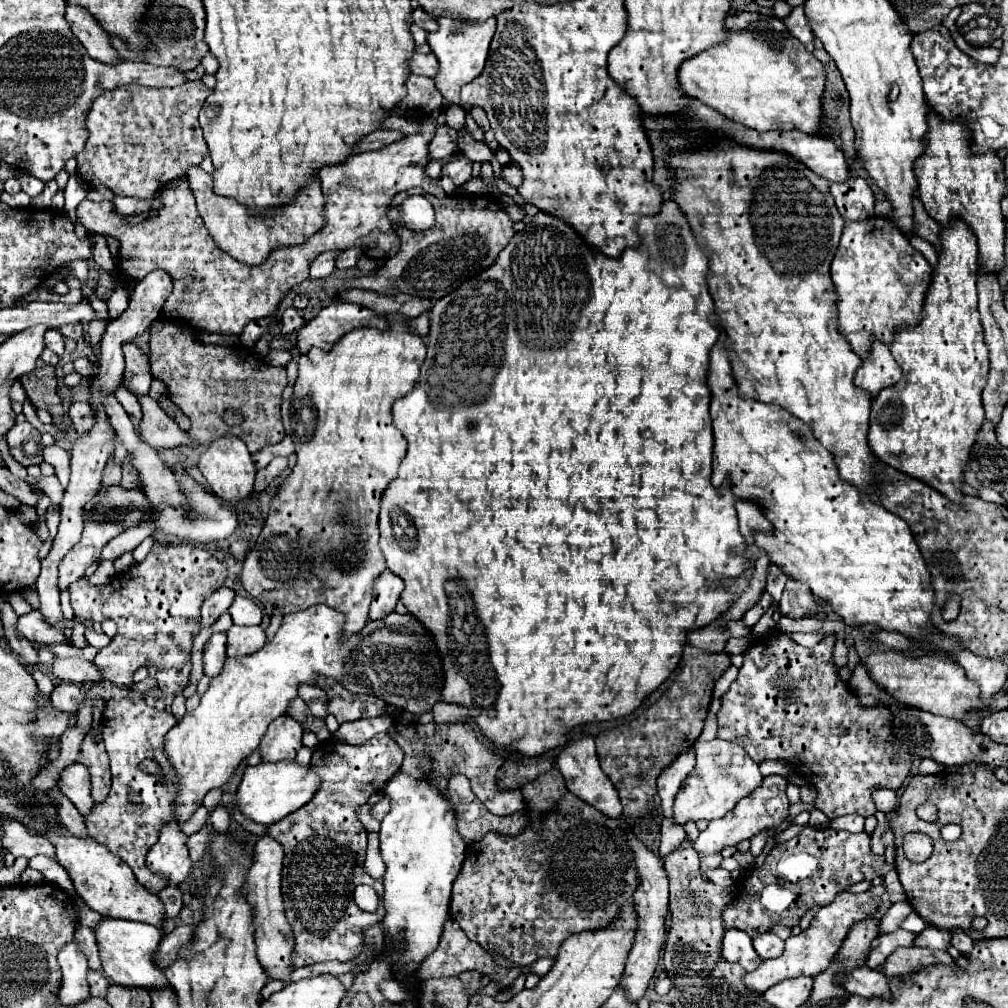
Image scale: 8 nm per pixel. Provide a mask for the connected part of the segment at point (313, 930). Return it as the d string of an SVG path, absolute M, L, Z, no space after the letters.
M379 733L359 747L347 745L337 737L319 741L311 757L311 769L321 779L317 793L307 805L269 825L267 833L285 849L281 891L285 915L295 937L293 967L355 959L361 953L363 929L381 923L385 917L383 909L367 913L353 901L357 885L371 885L383 905L383 883L371 879L363 869L367 831L357 817L357 809L385 787L401 769L401 761L403 751L387 733Z

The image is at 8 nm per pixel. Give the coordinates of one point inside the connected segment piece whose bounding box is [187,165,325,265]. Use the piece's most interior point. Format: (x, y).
(248, 237)

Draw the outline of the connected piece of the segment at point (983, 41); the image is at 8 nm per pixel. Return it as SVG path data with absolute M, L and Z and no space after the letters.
M977 27L977 29L969 31L969 33L965 33L965 41L969 45L973 45L973 47L989 47L993 43L991 35L993 35L993 29L991 27L985 27L985 29L983 27Z

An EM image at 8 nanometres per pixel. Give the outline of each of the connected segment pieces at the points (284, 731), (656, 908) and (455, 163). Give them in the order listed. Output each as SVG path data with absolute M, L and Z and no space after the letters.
M291 715L277 717L261 739L261 761L293 761L297 751L303 747L301 737L303 727L299 721L295 721Z
M629 833L629 845L635 851L637 857L637 873L639 873L639 887L635 893L635 911L637 911L637 929L635 929L635 943L629 951L625 973L623 973L623 987L633 997L633 1001L639 1001L643 997L649 979L655 975L659 951L665 941L665 919L669 915L669 885L667 885L667 873L661 865L661 859L655 857L641 841L635 839L633 833Z
M459 151L459 153L455 153L455 159L453 159L453 161L449 161L449 163L443 165L443 173L445 173L457 187L461 187L461 185L465 185L465 183L471 179L471 167L473 167L473 161L467 159L467 157Z

